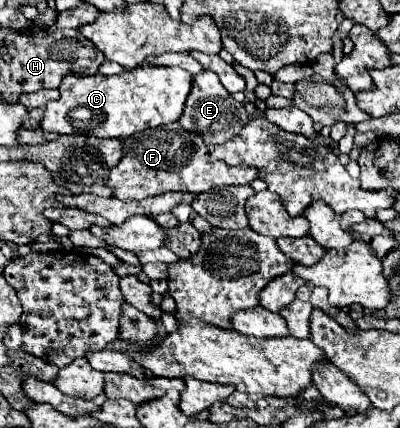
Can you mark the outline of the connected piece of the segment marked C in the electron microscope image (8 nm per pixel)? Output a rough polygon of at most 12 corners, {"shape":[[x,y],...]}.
{"shape":[[190,72],[66,76],[42,130],[126,138],[178,122]]}

